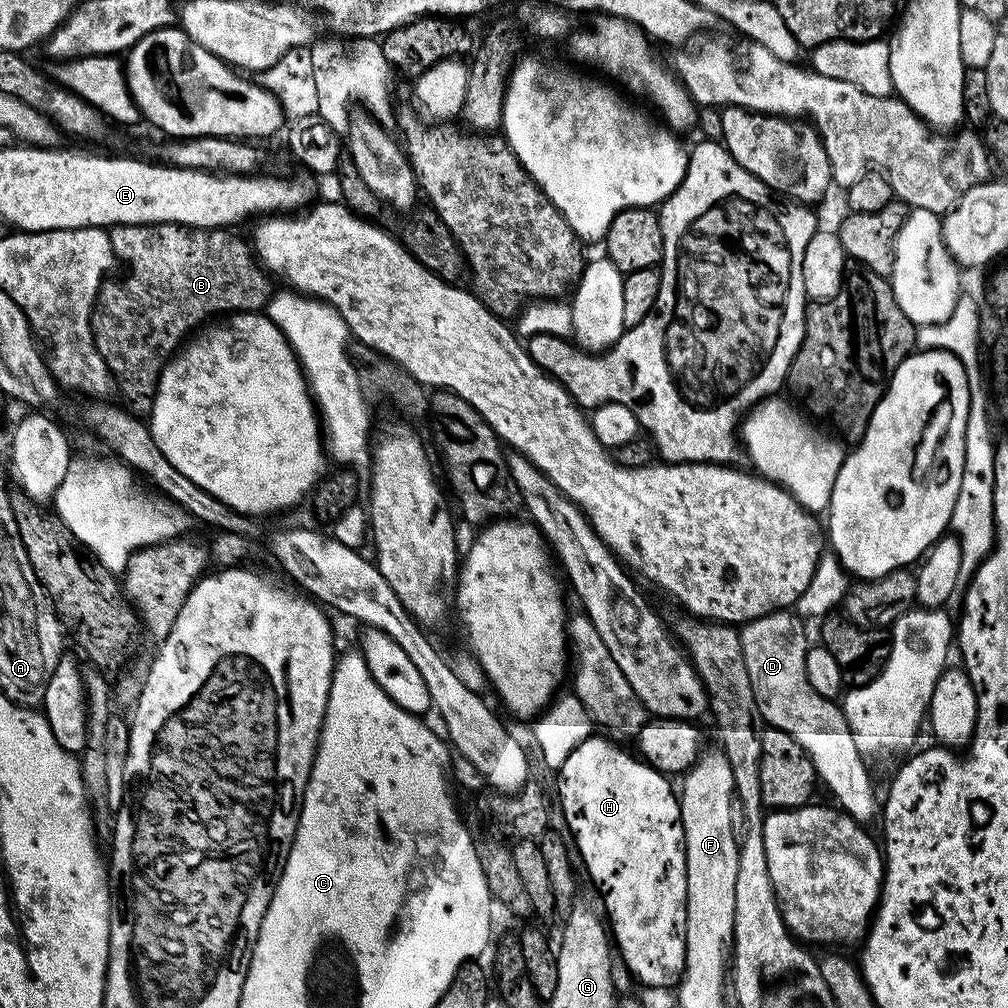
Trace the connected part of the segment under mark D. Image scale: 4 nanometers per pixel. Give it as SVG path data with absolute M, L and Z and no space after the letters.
M781 610L739 629L746 674L750 674L750 686L754 686L756 710L765 725L790 734L806 750L810 762L814 762L819 783L836 795L835 803L846 815L864 826L867 820L878 816L876 788L864 765L866 757L854 744L841 705L825 696L813 681L813 685L808 681L808 640L802 625L800 616Z

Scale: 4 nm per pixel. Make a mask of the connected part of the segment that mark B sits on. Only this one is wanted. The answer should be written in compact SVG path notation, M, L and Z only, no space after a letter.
M117 224L115 228L111 229L112 252L121 265L125 264L128 267L128 273L125 274L124 280L116 280L113 284L108 282L101 287L100 294L96 297L95 309L92 313L92 337L96 339L96 349L100 351L102 358L108 364L108 369L112 372L115 387L118 389L118 392L121 392L128 399L129 405L127 404L127 407L133 413L139 414L138 412L142 411L143 408L144 411L151 409L152 397L156 394L156 382L160 378L160 371L172 359L177 349L185 343L189 333L199 329L205 322L216 318L211 318L211 316L216 316L219 312L224 312L223 314L239 314L242 312L260 312L267 309L269 299L274 292L274 287L272 288L271 284L273 281L270 279L269 273L258 263L253 249L245 241L244 245L238 237L231 236L230 233L231 231L224 230L219 235L209 235L207 231L197 230L179 224Z

